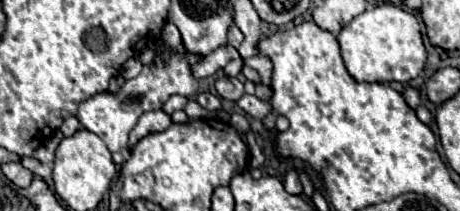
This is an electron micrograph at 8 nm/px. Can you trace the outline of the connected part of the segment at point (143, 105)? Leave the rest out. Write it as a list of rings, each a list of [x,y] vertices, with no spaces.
[[[171,51],[169,65],[161,65],[159,55],[157,55],[153,65],[145,65],[143,71],[135,79],[127,81],[115,95],[113,93],[99,93],[99,95],[83,101],[79,105],[79,113],[77,113],[81,127],[85,127],[87,131],[101,137],[111,153],[123,151],[127,147],[127,137],[129,137],[131,129],[135,127],[137,119],[143,113],[153,111],[153,109],[161,109],[161,105],[175,93],[185,95],[185,97],[197,95],[197,79],[191,75],[189,65],[199,61],[199,59],[201,57],[195,57],[191,53],[185,53],[183,57],[179,57]]]

